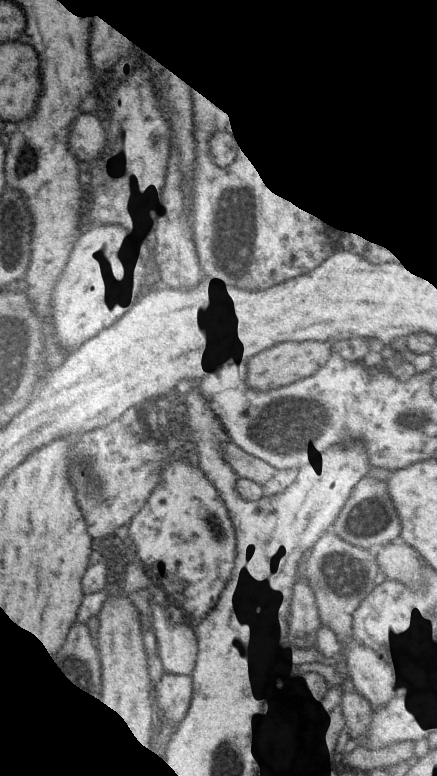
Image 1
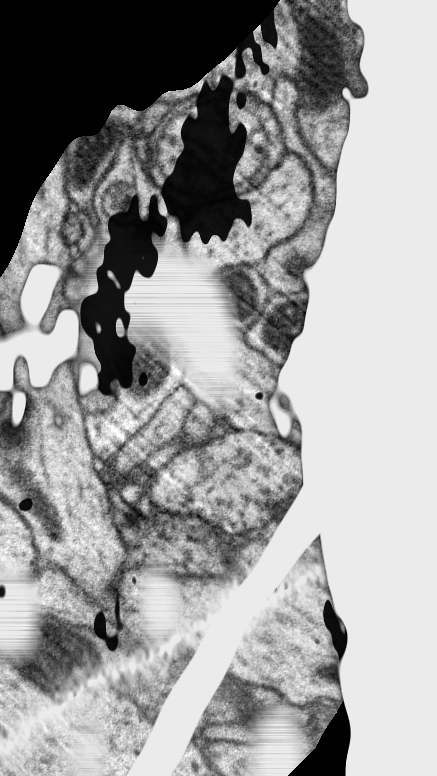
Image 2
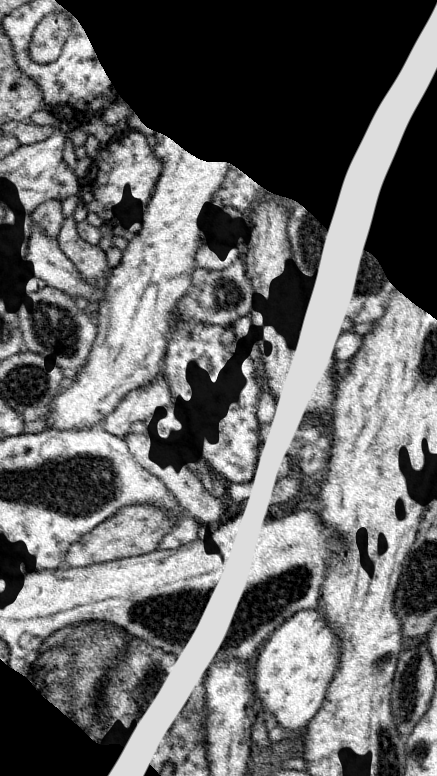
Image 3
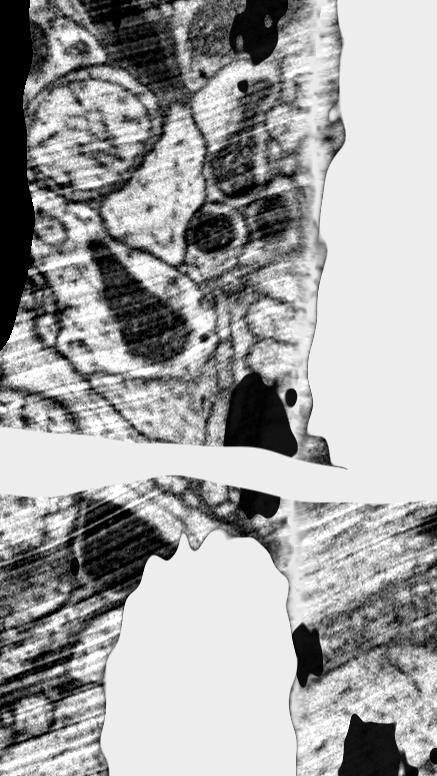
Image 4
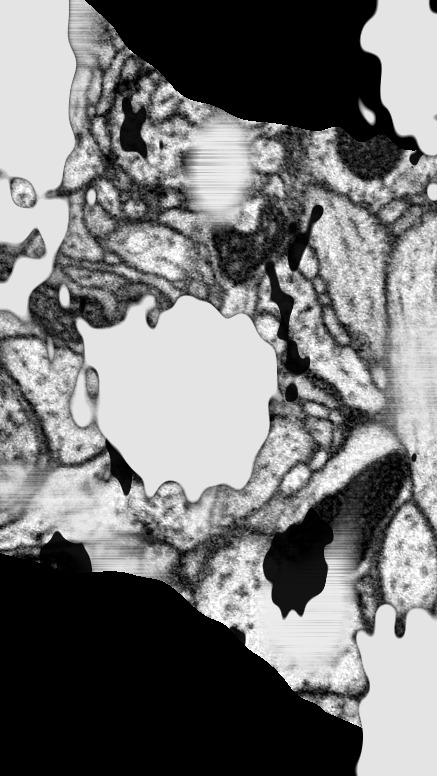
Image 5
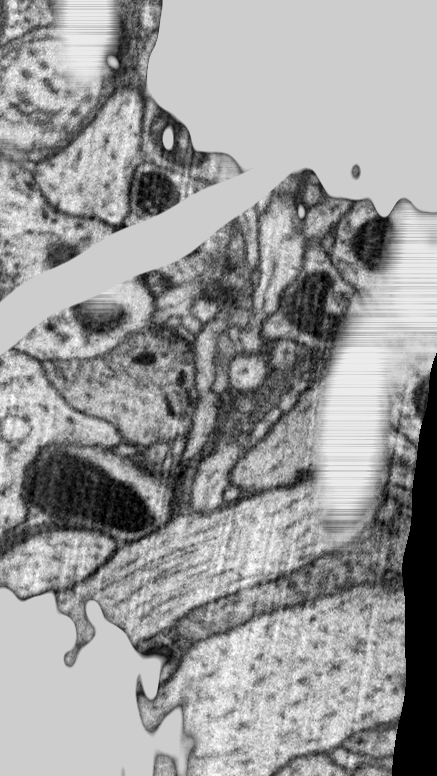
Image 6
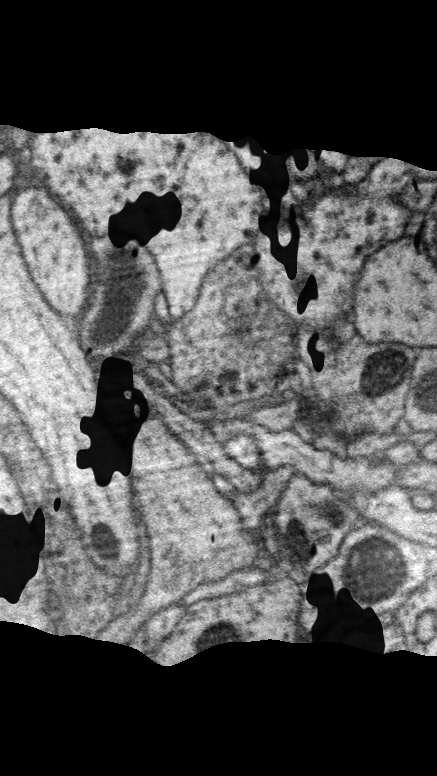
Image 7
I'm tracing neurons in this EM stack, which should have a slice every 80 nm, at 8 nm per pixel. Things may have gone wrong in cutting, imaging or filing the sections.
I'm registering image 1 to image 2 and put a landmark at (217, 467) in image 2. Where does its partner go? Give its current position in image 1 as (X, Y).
(195, 509)

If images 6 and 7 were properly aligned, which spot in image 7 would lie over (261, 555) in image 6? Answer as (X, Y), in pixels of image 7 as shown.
(71, 468)

